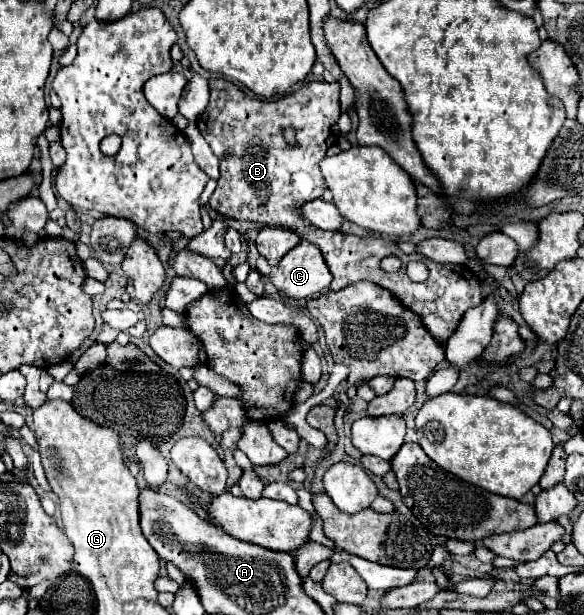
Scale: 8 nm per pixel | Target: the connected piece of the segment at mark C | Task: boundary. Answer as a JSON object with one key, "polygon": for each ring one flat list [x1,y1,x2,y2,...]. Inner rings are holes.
{"polygon":[[303,240,299,246,295,246,295,250,289,250,287,256,283,256,283,260,279,264,271,266,265,258,259,258,255,268,269,282,273,282,279,288,279,292,283,292,289,298,311,298,311,296,327,290,331,280,333,280,327,264,325,264,325,258,323,258,323,254,319,250,319,246,315,246,315,244,307,242,307,240]]}

